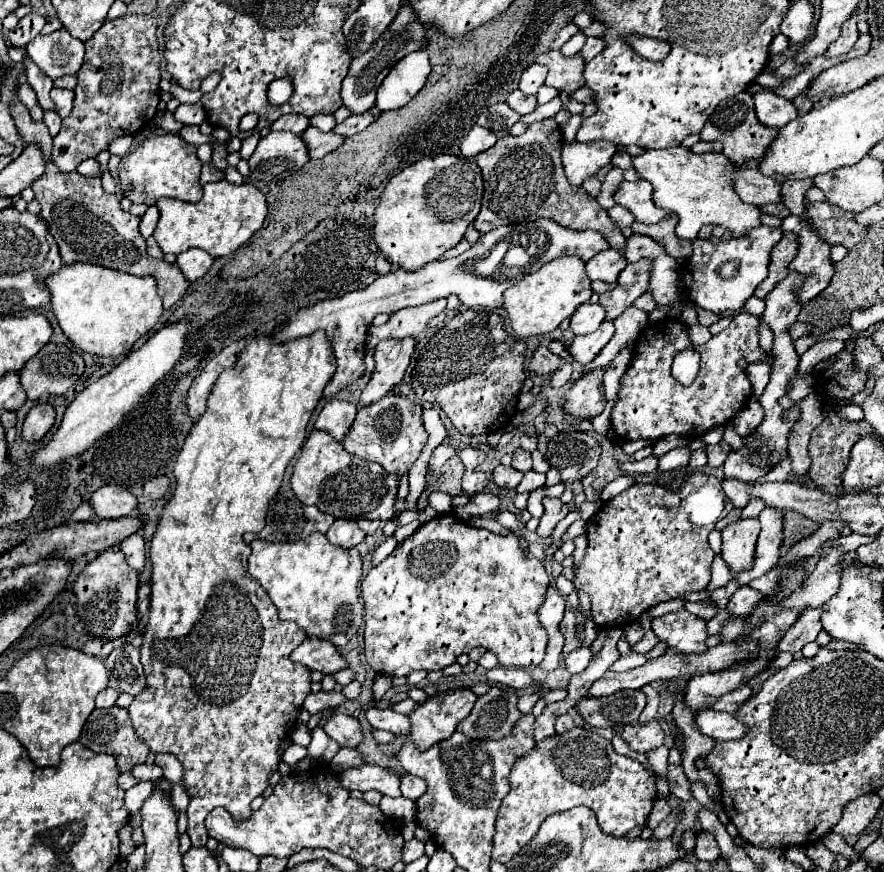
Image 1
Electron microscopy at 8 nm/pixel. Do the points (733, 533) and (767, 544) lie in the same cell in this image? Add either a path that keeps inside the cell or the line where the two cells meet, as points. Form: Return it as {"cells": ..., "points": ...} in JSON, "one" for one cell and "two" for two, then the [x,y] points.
{"cells":"two","points":[[735,577],[736,574],[739,574],[742,570],[749,570],[752,567],[756,542],[761,530],[761,522],[759,516]]}

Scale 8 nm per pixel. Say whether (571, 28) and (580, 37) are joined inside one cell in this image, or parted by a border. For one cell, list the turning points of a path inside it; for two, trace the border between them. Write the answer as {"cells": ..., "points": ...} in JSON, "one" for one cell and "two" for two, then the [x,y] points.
{"cells":"two","points":[[560,50],[576,32],[580,32]]}

